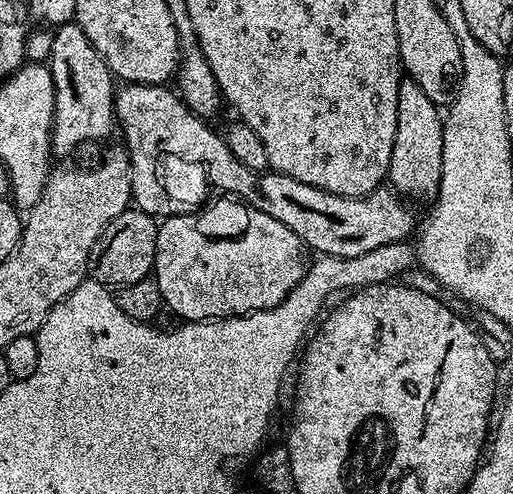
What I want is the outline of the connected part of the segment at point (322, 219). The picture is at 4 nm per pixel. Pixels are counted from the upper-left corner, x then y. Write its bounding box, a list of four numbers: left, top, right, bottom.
[113,84,413,257]

